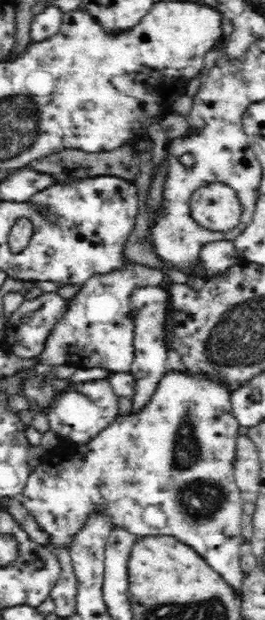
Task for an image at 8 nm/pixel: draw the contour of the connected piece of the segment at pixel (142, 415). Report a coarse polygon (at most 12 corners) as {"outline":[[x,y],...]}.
{"outline":[[169,369],[140,410],[37,466],[54,549],[89,517],[175,536],[235,588],[230,392]]}

